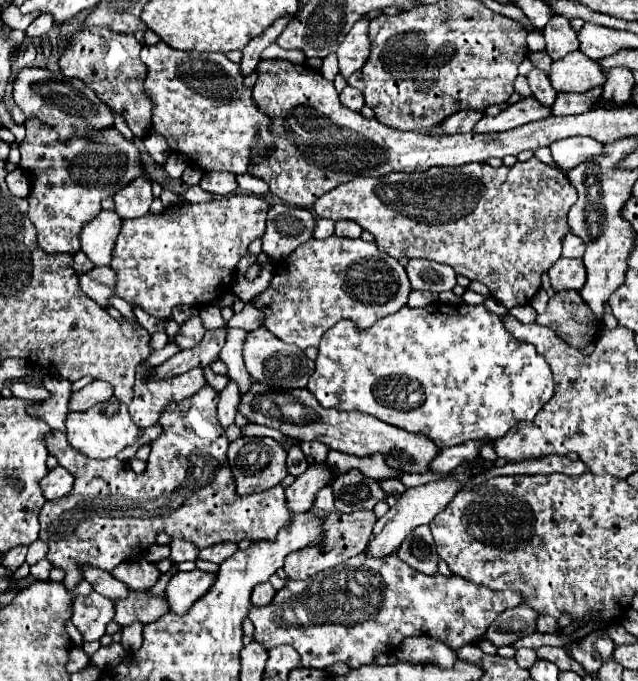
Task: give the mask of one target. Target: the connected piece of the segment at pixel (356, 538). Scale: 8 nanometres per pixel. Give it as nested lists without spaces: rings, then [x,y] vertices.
[[[334,511],[334,513],[330,513],[322,523],[324,543],[320,543],[320,547],[306,547],[304,551],[294,551],[292,555],[288,555],[288,559],[284,559],[284,571],[288,573],[290,579],[306,579],[306,577],[320,573],[328,567],[340,565],[342,561],[364,551],[364,547],[368,545],[374,523],[376,523],[376,517],[372,511],[356,511],[356,513]]]

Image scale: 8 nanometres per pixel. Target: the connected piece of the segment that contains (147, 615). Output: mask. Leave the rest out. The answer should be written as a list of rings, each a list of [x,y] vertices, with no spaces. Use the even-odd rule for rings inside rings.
[[[130,591],[130,595],[126,599],[116,601],[114,607],[116,607],[114,621],[118,621],[122,627],[130,625],[132,621],[152,623],[168,611],[164,595],[154,597],[148,595],[146,591]]]

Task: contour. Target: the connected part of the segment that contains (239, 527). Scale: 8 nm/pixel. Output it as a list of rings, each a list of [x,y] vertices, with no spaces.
[[[210,385],[182,403],[170,403],[158,421],[164,433],[152,441],[146,471],[140,475],[116,457],[88,459],[72,451],[62,431],[46,437],[50,455],[74,477],[72,491],[60,501],[46,501],[40,511],[40,541],[48,545],[46,559],[66,573],[62,583],[68,591],[84,577],[84,565],[112,571],[122,561],[144,555],[160,531],[206,549],[224,541],[276,539],[278,531],[292,523],[294,513],[288,511],[282,485],[254,495],[236,493],[226,459],[230,441],[216,419],[216,403],[218,391]]]

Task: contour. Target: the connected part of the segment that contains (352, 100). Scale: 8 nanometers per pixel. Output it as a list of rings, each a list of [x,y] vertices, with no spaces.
[[[346,85],[340,93],[340,103],[352,111],[360,111],[364,107],[364,95],[356,89],[352,89],[350,85]]]

